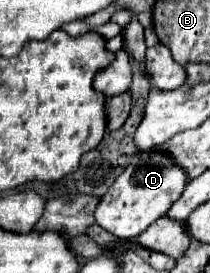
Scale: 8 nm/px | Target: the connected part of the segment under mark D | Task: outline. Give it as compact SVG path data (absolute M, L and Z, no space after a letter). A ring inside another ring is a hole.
M157 151L137 153L131 165L101 197L95 209L95 223L119 239L137 237L153 221L163 217L165 211L169 211L169 207L173 205L177 195L181 195L185 185L187 185L185 173L177 169L177 165L173 165L165 153L157 153Z

